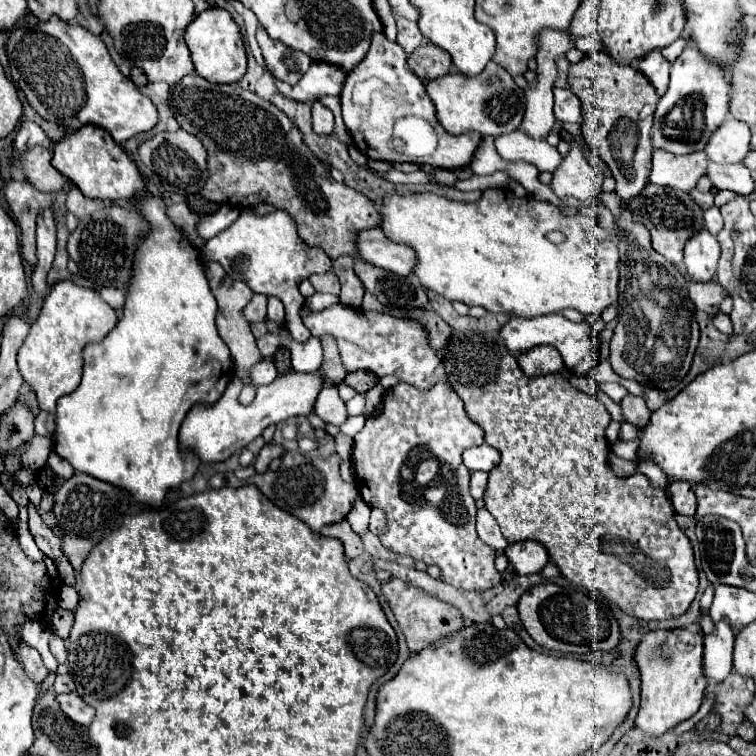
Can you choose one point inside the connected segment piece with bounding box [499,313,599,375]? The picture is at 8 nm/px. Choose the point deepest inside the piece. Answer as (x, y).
(573, 340)

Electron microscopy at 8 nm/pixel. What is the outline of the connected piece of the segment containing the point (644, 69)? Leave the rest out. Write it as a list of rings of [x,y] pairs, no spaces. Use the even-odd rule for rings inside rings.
[[[649,53],[649,57],[645,57],[645,61],[637,63],[637,71],[649,79],[649,83],[653,85],[657,95],[663,95],[667,91],[669,67],[671,67],[671,63],[665,61],[661,57],[661,53]]]

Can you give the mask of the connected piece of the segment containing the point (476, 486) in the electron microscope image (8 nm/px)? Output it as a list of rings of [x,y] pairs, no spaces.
[[[475,471],[471,473],[471,495],[479,501],[487,489],[487,479],[489,479],[489,473],[485,471]]]

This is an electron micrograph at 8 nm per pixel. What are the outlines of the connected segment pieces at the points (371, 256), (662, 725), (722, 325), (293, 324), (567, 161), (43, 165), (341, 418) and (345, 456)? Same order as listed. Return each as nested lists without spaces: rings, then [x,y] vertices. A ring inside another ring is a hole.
[[[379,227],[361,231],[357,237],[357,247],[359,257],[365,257],[365,261],[389,269],[401,277],[411,275],[417,263],[417,255],[409,245],[391,241]]]
[[[699,623],[681,629],[645,633],[635,659],[641,669],[641,707],[635,719],[639,729],[659,737],[697,713],[707,687],[703,673],[703,633]]]
[[[719,312],[717,315],[712,317],[712,321],[714,322],[715,327],[717,327],[717,329],[719,329],[722,333],[728,335],[732,335],[734,333],[728,315]]]
[[[275,209],[273,213],[267,213],[263,217],[253,213],[241,213],[231,227],[209,239],[201,253],[211,261],[221,263],[233,279],[241,277],[241,281],[245,281],[253,289],[253,293],[279,297],[285,305],[287,329],[293,341],[303,343],[311,337],[299,315],[305,301],[299,293],[299,283],[309,275],[329,271],[331,259],[325,255],[323,249],[311,247],[299,237],[297,223],[291,219],[289,213],[285,213],[283,209]]]
[[[571,149],[567,157],[563,157],[561,165],[553,173],[551,189],[557,197],[577,197],[581,201],[599,193],[599,185],[603,183],[603,175],[599,175],[581,153],[581,149]]]
[[[33,147],[25,157],[17,163],[21,173],[29,179],[29,183],[41,193],[59,193],[67,179],[51,165],[53,151],[43,147]]]
[[[331,385],[331,387],[325,387],[321,389],[319,397],[317,397],[317,403],[315,403],[315,413],[325,421],[325,423],[331,423],[331,425],[343,425],[347,421],[347,407],[343,403],[343,399],[337,395],[337,389]]]
[[[340,432],[334,437],[336,445],[336,453],[342,460],[350,460],[354,444],[353,439]]]

